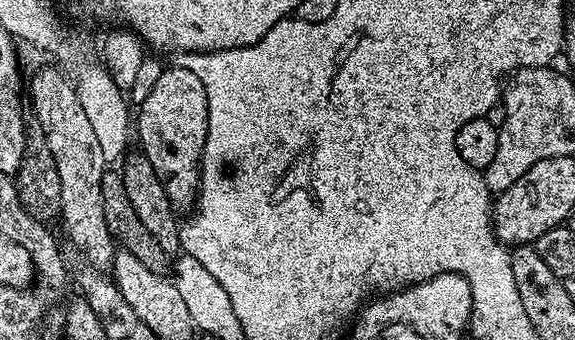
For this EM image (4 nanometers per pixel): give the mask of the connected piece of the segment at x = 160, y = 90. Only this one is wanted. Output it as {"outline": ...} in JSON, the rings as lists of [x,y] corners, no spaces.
{"outline":[[[167,65],[160,80],[149,87],[142,107],[136,110],[136,138],[142,141],[141,153],[152,164],[164,184],[175,211],[193,211],[198,201],[200,163],[208,136],[208,96],[204,84],[183,66]]]}

